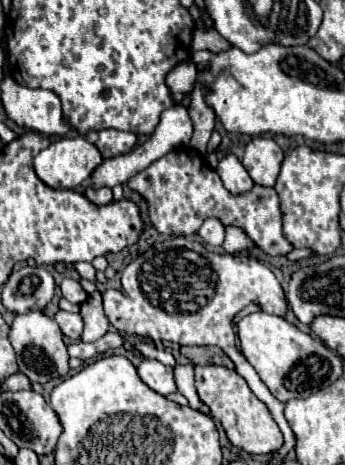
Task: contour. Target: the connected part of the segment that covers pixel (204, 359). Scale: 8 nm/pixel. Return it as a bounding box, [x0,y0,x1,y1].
[181,347,235,369]

